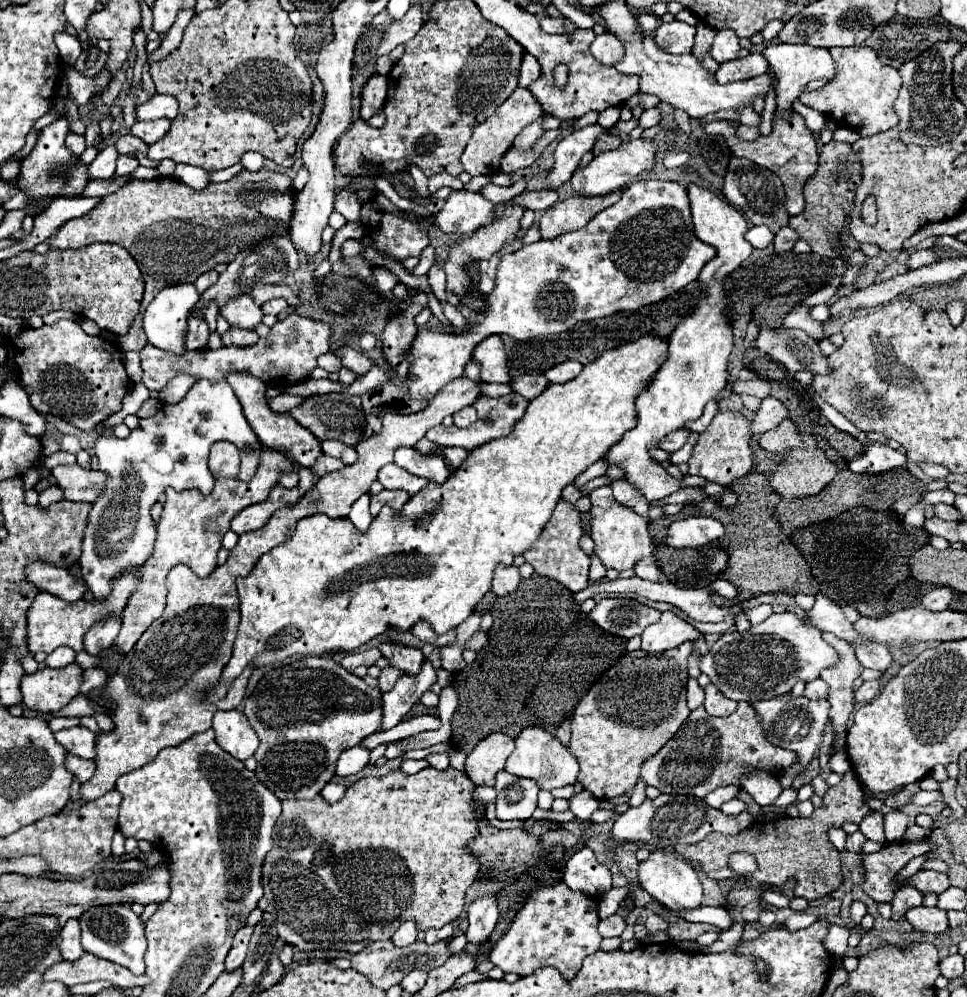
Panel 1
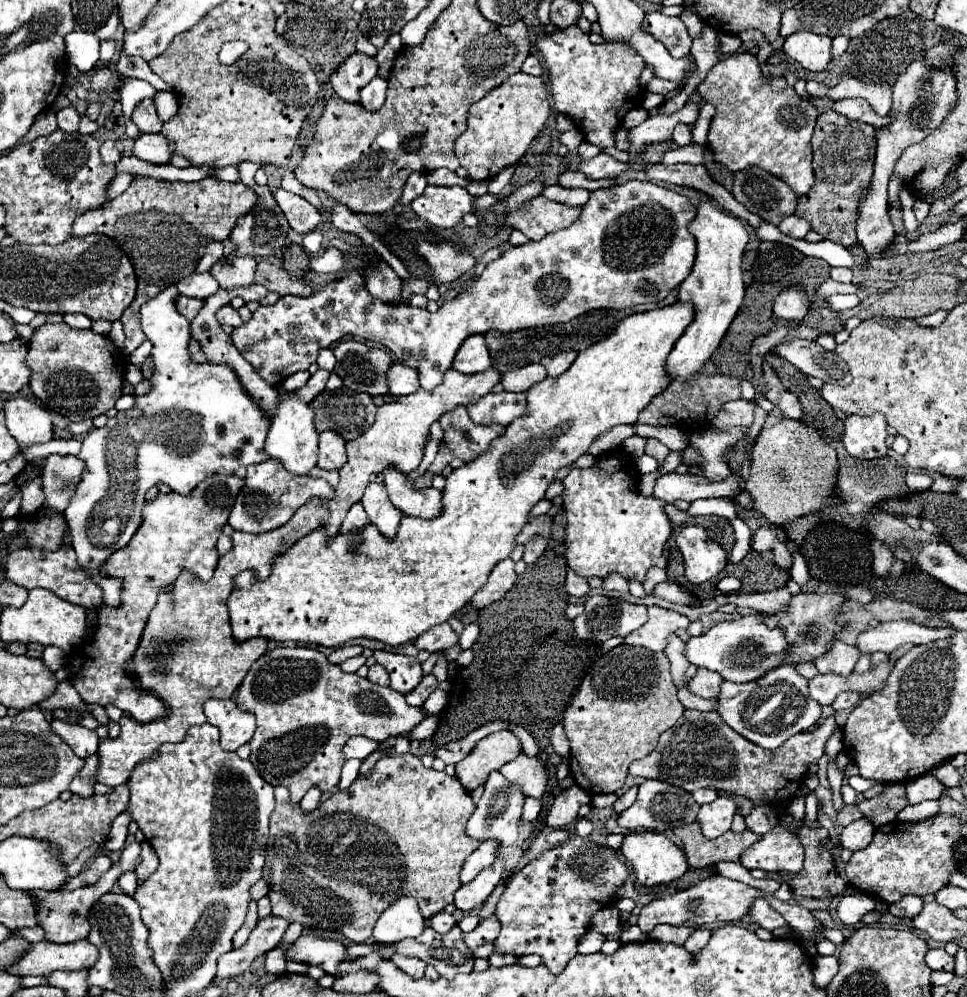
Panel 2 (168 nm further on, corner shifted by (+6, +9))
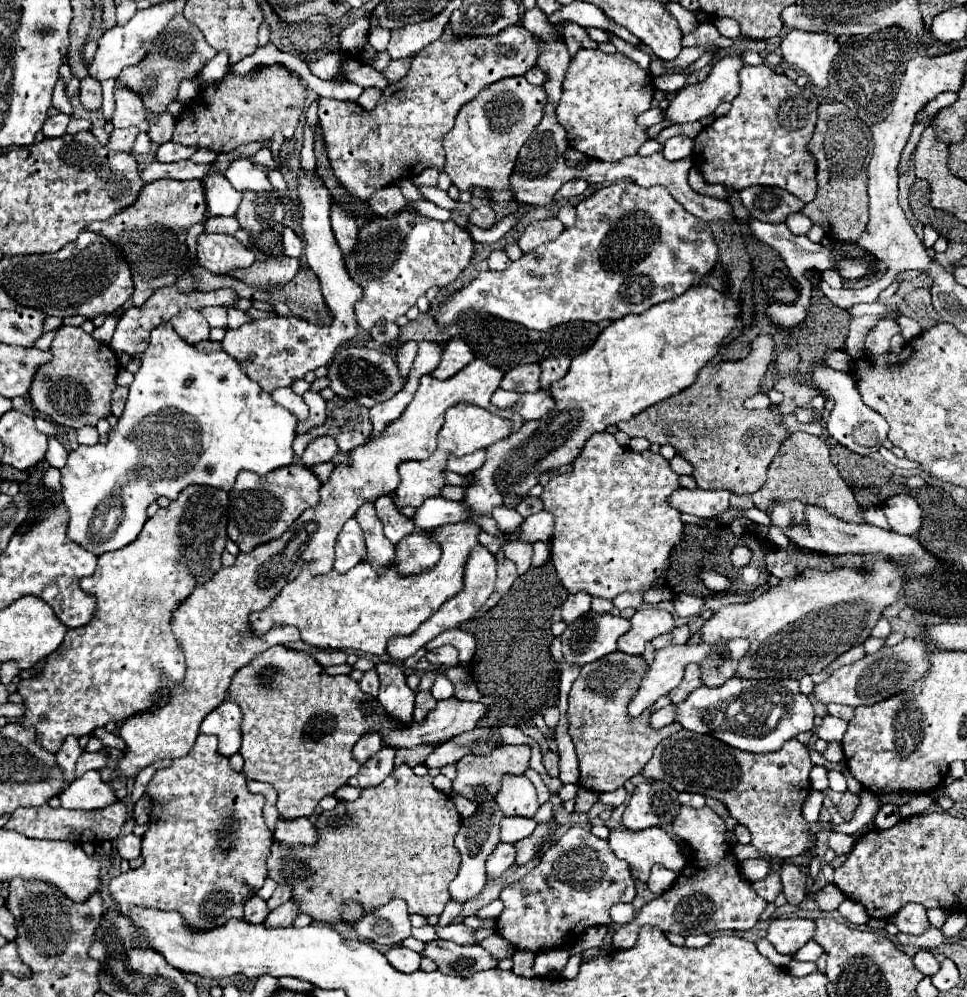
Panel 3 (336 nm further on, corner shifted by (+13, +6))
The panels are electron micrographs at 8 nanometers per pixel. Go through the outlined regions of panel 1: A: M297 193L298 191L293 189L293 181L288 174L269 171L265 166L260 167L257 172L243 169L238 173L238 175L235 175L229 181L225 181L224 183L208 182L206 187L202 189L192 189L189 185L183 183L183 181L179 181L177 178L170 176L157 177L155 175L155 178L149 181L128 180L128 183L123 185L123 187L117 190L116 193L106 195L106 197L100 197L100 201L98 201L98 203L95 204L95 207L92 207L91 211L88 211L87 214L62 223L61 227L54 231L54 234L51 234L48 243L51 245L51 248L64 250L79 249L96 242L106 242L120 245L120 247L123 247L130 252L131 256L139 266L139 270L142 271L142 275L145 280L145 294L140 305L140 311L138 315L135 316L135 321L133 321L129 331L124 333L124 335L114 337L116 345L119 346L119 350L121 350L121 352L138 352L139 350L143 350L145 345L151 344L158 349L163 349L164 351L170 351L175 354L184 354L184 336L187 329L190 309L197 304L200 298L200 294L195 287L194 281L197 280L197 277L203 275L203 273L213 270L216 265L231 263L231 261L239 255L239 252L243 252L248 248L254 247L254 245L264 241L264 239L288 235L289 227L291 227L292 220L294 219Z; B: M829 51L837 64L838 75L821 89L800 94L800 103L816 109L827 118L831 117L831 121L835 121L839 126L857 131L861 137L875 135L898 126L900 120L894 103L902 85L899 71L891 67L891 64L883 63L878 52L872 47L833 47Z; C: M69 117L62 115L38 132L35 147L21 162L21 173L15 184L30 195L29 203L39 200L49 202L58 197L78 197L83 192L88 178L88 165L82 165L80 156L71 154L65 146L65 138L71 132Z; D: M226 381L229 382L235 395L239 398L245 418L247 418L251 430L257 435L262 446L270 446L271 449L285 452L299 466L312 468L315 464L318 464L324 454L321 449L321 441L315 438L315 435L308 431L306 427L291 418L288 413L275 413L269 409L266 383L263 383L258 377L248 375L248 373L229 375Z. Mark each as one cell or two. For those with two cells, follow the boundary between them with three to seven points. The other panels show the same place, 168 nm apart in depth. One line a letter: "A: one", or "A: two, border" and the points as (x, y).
A: two, border (193, 283), (178, 282), (168, 284), (147, 304), (141, 318), (141, 325), (148, 343)
B: one
C: one
D: one

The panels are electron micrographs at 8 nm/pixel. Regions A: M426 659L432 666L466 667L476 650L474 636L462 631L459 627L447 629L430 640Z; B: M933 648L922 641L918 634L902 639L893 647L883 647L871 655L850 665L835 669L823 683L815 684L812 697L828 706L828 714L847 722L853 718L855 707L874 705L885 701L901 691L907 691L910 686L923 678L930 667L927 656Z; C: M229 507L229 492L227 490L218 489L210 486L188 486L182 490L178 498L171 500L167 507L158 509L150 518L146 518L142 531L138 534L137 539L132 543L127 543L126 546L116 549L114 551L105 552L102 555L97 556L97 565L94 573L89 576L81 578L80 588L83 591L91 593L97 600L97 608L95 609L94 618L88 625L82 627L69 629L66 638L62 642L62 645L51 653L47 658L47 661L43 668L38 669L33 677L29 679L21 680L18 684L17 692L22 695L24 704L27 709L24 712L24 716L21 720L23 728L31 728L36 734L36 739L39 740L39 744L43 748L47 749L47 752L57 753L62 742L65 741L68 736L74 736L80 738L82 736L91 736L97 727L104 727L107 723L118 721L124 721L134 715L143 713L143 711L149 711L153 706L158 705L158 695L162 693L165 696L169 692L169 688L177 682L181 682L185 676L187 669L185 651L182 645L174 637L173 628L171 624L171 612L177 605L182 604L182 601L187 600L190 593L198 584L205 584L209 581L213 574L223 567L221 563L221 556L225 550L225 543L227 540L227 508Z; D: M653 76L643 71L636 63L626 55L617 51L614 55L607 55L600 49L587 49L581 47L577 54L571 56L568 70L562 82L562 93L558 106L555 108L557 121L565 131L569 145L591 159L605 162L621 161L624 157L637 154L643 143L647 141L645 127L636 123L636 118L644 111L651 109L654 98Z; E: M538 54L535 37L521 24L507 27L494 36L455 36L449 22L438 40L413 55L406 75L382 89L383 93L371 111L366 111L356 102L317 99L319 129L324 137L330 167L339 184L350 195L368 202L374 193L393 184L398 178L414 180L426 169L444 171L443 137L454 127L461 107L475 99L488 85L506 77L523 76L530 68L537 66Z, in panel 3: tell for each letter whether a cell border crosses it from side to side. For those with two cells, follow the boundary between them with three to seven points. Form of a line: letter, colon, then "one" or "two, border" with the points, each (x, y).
A: two, border (429, 649), (445, 643), (451, 644), (458, 651), (459, 664)
B: two, border (827, 705), (830, 702), (838, 702), (849, 704), (854, 708)
C: one
D: one
E: one

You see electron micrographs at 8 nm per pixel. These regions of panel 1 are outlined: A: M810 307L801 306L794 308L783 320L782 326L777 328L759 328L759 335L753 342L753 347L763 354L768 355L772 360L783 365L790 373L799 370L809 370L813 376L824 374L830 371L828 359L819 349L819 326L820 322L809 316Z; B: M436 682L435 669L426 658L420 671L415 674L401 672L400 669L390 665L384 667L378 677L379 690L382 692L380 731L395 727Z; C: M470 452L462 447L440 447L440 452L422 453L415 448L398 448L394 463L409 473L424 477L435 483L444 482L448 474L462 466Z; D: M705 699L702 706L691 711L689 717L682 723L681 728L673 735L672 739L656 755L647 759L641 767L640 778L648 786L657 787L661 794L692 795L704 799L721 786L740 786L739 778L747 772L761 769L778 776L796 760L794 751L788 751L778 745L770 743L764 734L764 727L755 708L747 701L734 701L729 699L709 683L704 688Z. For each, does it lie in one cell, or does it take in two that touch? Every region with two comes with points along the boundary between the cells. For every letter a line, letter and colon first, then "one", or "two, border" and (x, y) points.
A: two, border (781, 327), (801, 328), (817, 342)
B: two, border (402, 672), (397, 677), (394, 685), (382, 693)
C: two, border (426, 453), (438, 456), (451, 470)
D: two, border (738, 702), (736, 709), (725, 716), (709, 714), (702, 706)

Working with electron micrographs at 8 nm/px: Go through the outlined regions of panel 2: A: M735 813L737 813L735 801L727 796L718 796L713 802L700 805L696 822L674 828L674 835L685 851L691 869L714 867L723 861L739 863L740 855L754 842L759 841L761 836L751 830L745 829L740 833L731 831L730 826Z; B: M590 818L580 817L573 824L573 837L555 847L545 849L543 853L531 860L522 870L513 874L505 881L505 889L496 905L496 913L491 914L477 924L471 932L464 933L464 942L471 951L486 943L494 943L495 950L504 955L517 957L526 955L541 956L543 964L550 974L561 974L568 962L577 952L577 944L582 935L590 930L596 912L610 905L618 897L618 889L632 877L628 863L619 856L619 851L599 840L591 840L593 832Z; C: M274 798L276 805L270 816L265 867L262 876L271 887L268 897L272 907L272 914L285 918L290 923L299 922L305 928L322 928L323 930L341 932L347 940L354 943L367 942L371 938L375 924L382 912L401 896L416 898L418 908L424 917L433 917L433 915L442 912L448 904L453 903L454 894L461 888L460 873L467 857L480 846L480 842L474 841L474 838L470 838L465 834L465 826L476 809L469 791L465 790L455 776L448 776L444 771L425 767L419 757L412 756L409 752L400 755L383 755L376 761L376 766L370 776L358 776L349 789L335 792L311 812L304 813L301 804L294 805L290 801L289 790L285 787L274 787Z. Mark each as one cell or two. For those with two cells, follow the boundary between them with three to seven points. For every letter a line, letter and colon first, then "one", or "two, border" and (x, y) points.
A: two, border (696, 820), (700, 833), (709, 839), (718, 837), (729, 829)
B: two, border (496, 913), (500, 928), (494, 942)
C: one

